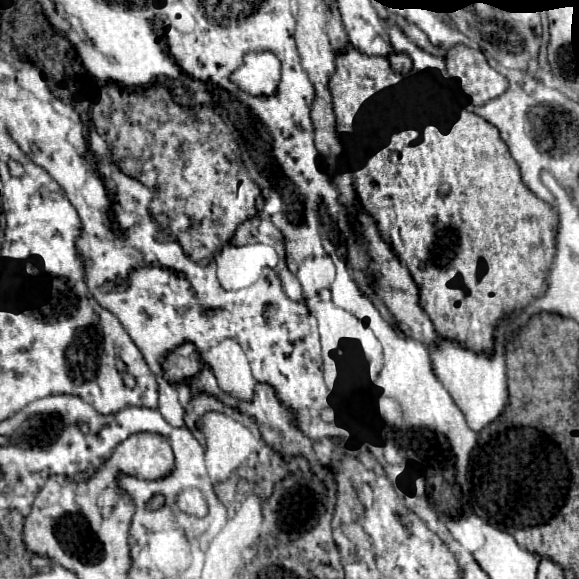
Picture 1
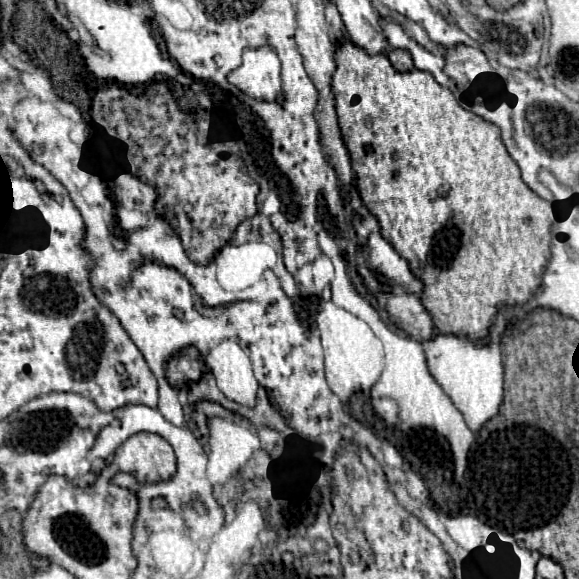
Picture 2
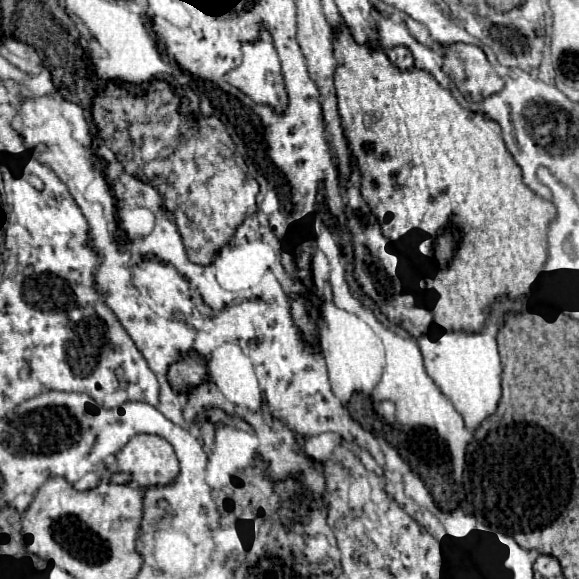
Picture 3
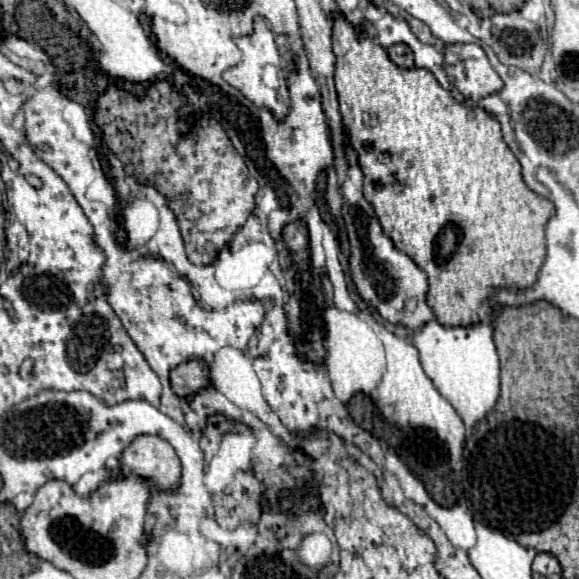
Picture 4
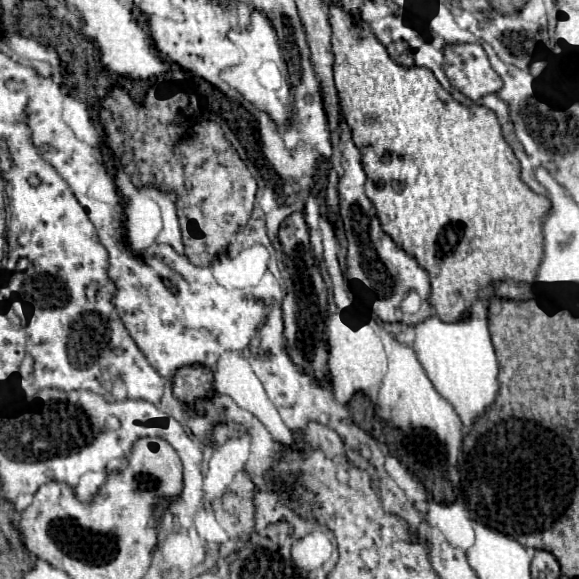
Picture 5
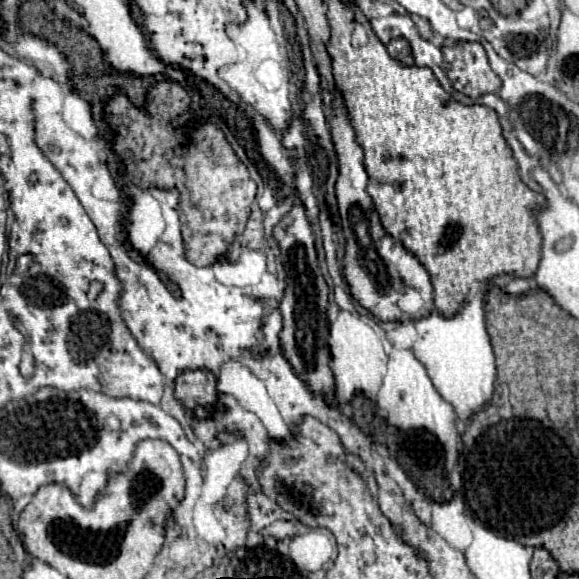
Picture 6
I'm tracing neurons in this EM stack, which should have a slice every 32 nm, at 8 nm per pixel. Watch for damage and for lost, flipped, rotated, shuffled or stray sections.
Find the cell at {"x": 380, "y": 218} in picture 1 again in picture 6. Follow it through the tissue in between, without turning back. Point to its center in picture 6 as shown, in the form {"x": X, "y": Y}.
{"x": 442, "y": 176}

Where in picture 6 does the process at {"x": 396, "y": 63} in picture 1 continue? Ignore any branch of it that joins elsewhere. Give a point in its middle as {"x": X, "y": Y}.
{"x": 399, "y": 49}

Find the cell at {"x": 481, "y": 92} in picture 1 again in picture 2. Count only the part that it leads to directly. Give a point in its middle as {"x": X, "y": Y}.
{"x": 467, "y": 67}

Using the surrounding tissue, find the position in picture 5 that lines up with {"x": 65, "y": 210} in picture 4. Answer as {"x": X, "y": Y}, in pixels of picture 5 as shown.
{"x": 65, "y": 210}

